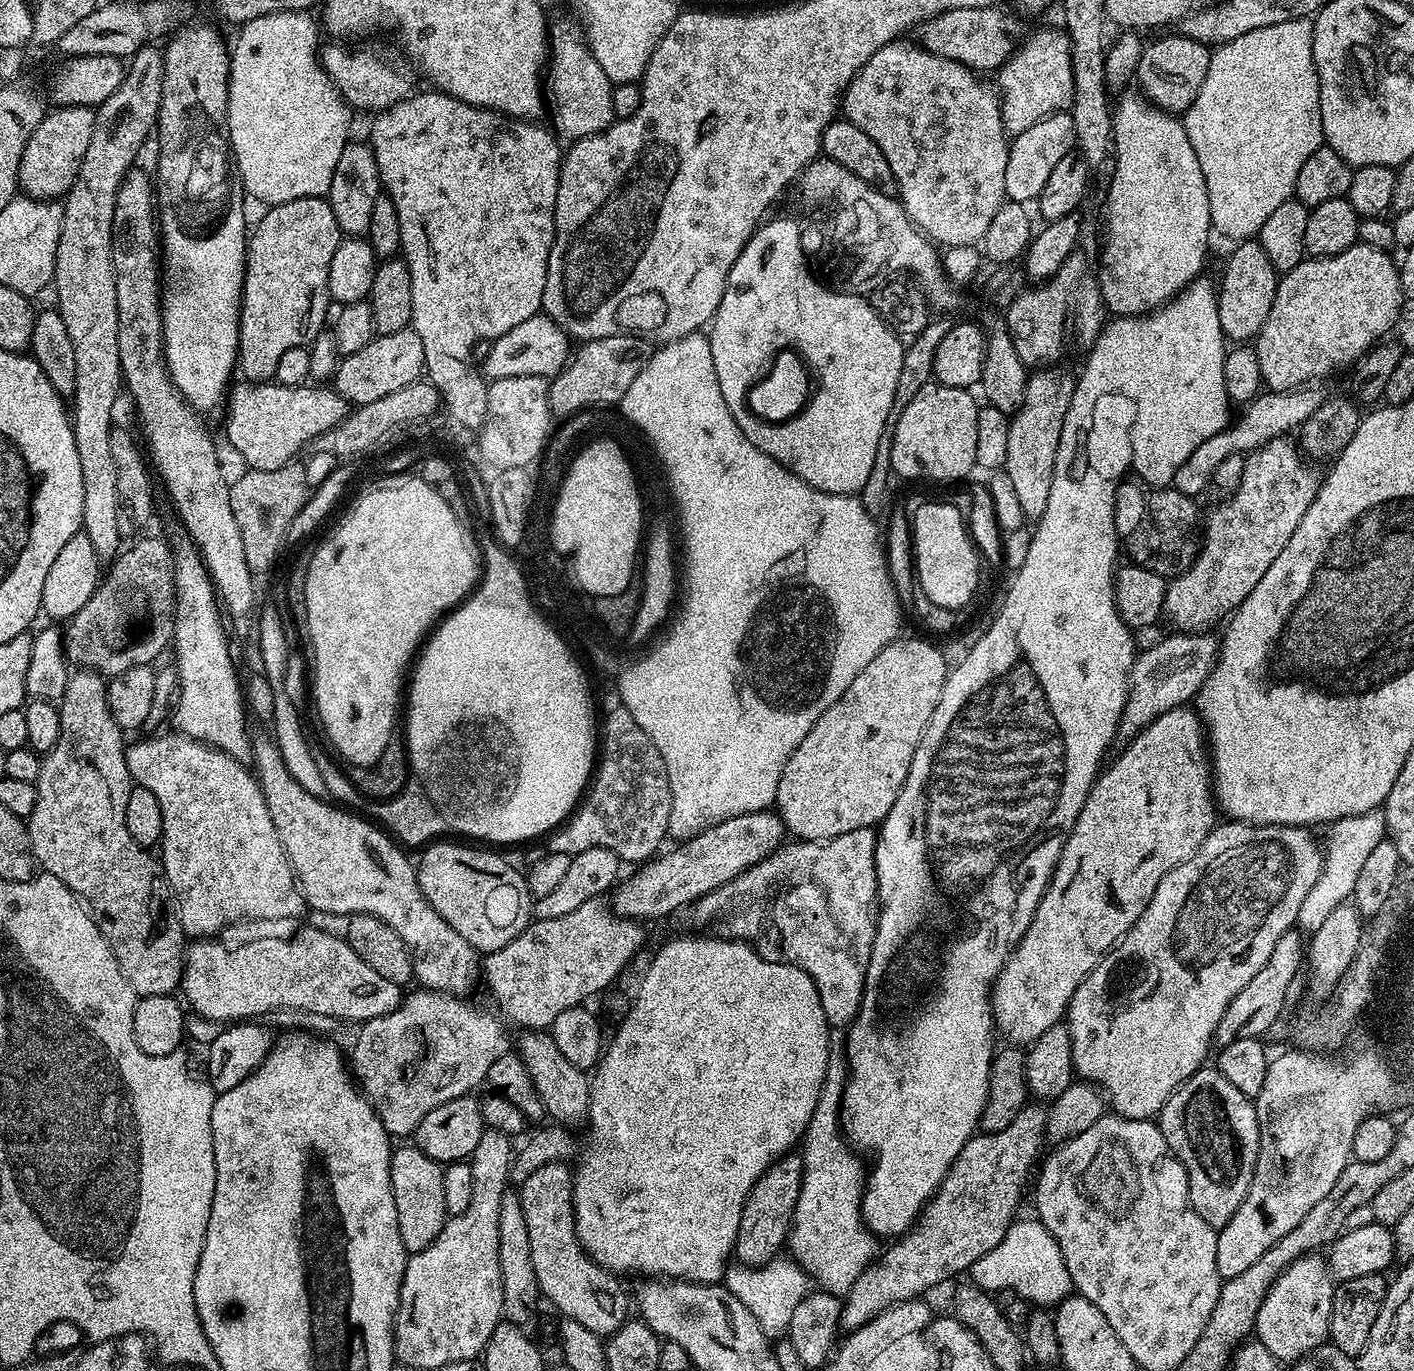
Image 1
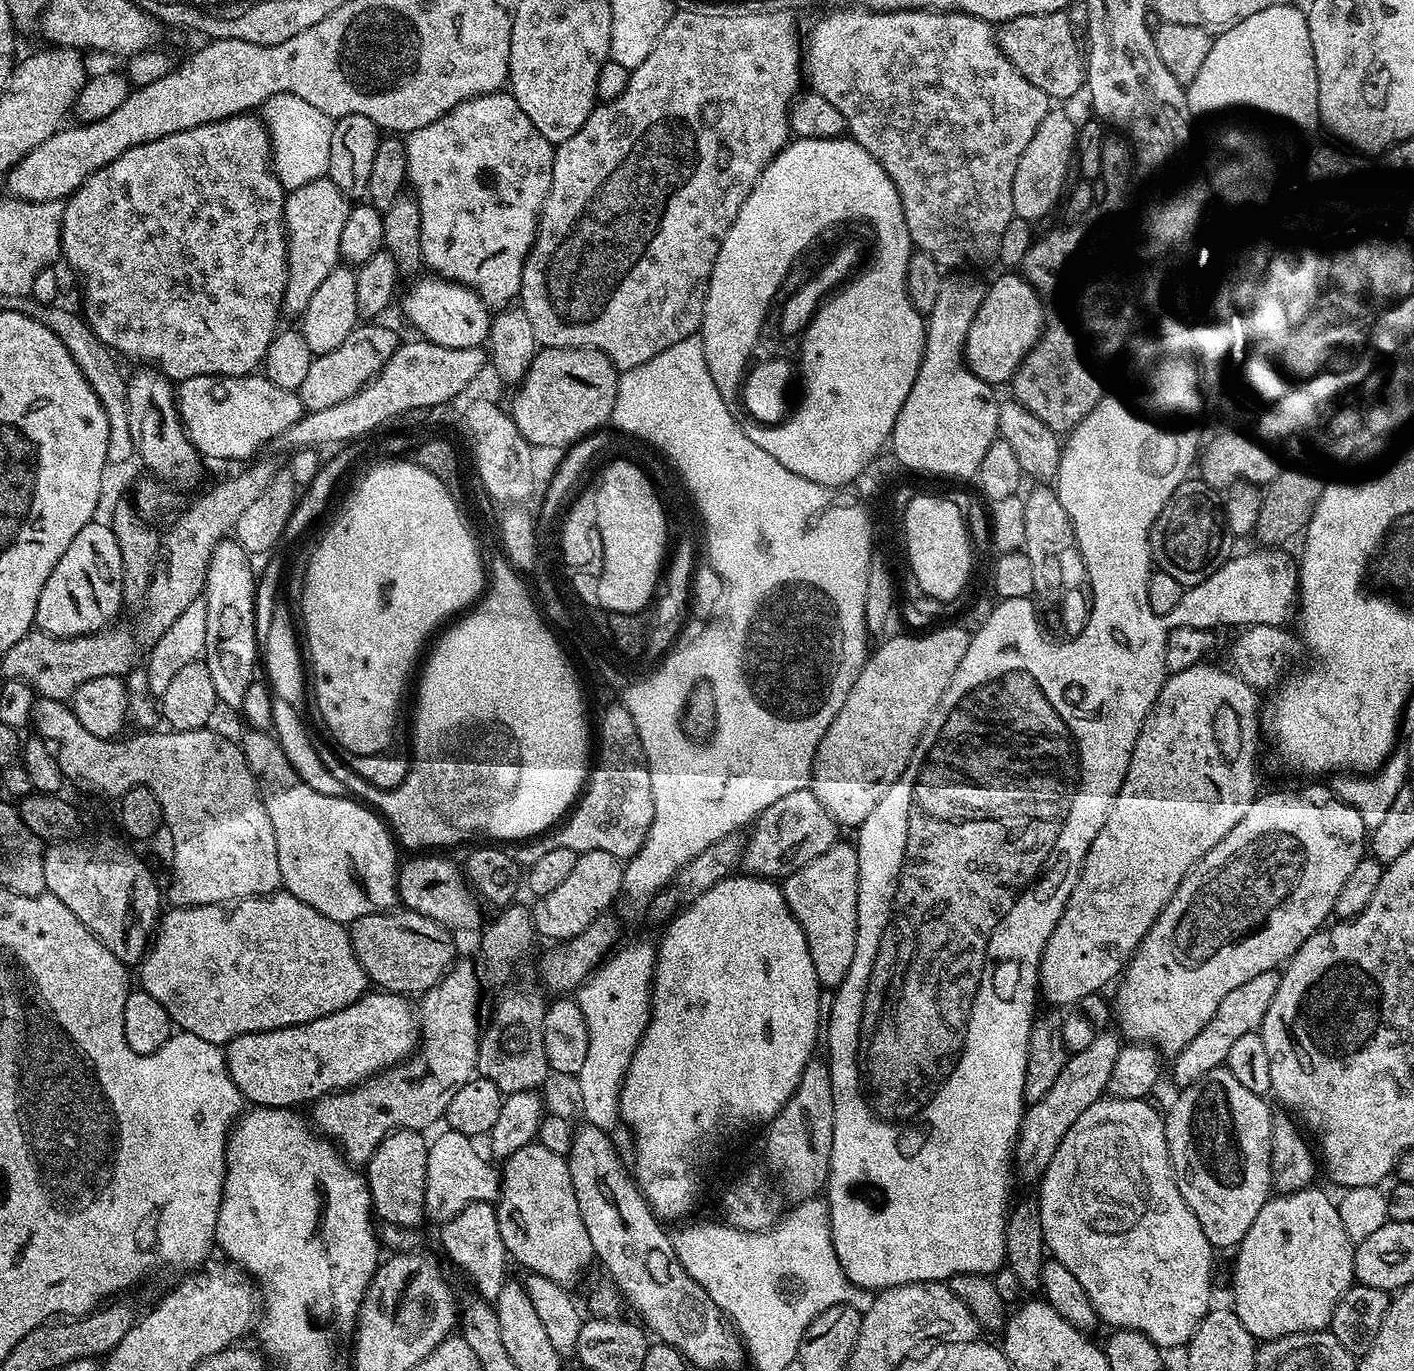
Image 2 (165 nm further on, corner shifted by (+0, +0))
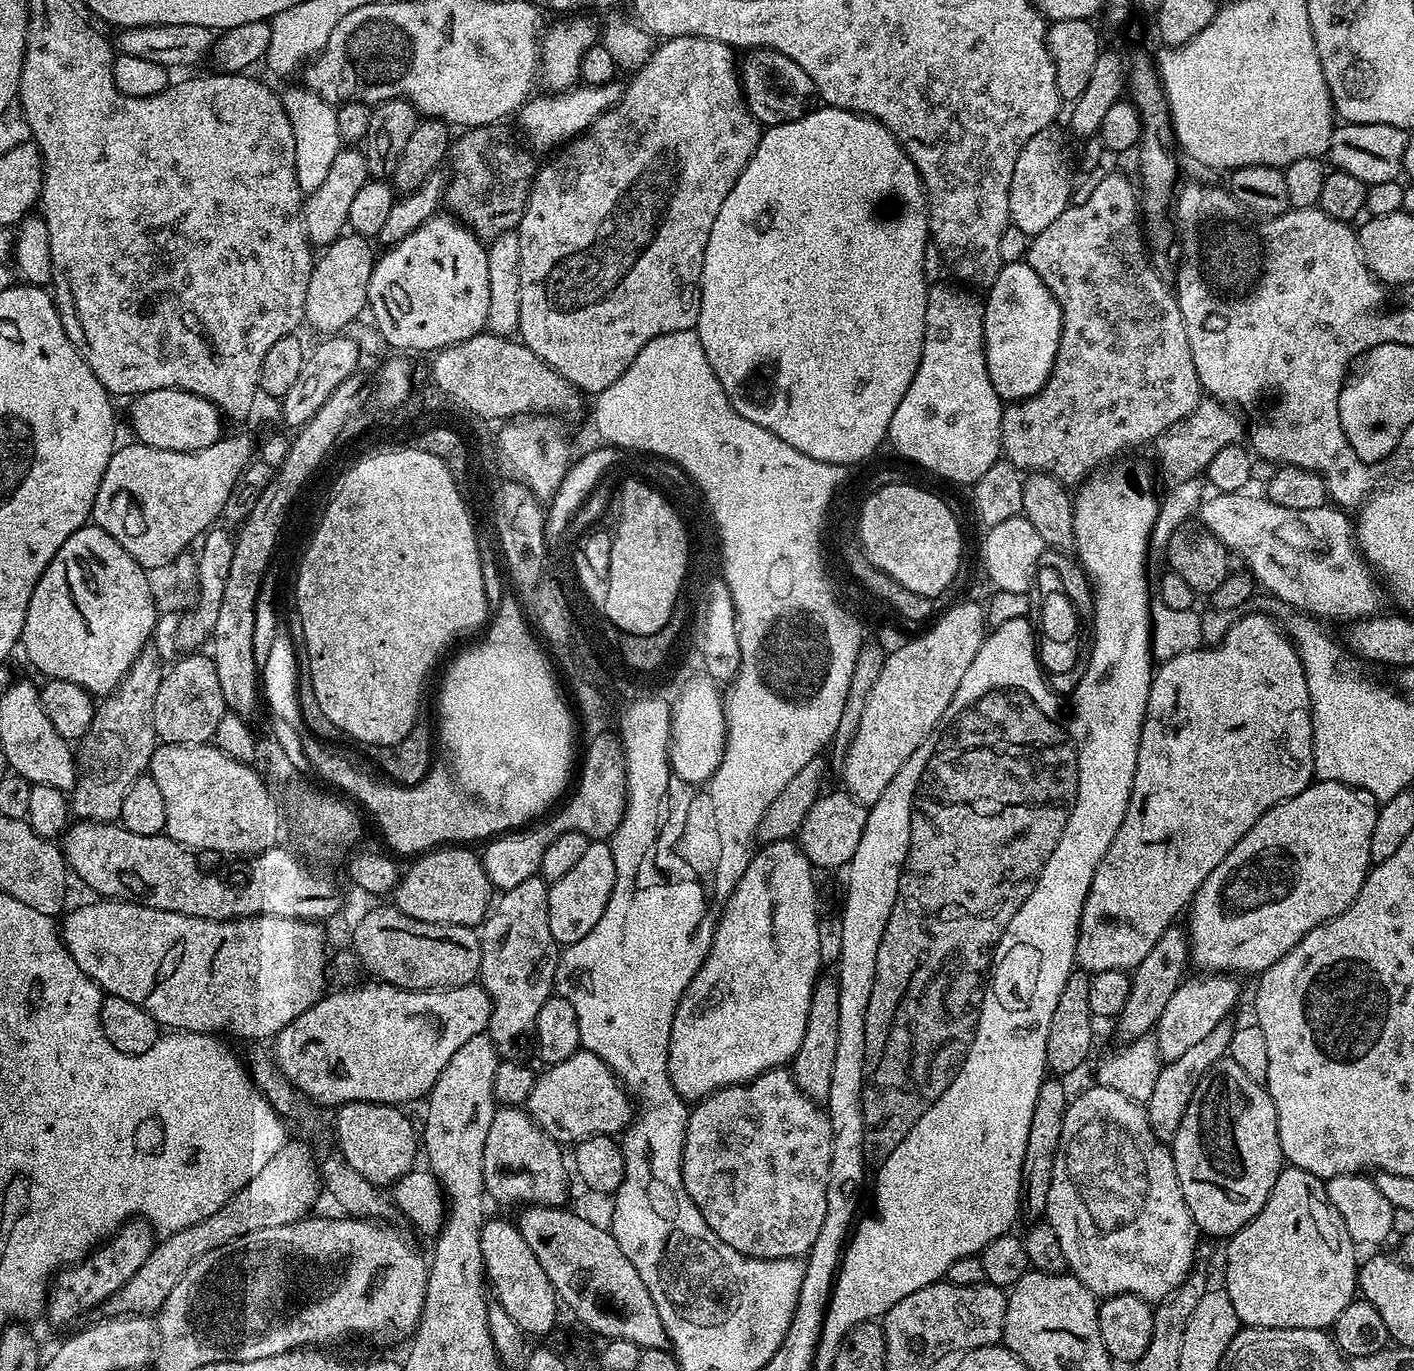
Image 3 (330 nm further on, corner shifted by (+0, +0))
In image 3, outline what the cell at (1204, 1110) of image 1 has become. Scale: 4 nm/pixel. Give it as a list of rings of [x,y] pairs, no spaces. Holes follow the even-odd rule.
[[[1219,1060],[1206,1070],[1202,1082],[1198,1082],[1186,1106],[1186,1114],[1182,1114],[1182,1126],[1178,1126],[1178,1134],[1170,1141],[1170,1151],[1182,1186],[1182,1198],[1186,1198],[1197,1229],[1208,1236],[1235,1236],[1266,1206],[1270,1190],[1274,1190],[1274,1182],[1285,1163],[1278,1138],[1276,1107],[1267,1087],[1250,1082],[1233,1060]]]

